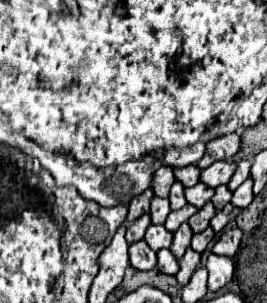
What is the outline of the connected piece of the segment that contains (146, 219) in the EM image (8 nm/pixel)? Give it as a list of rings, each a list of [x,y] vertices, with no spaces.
[[[149,213],[141,215],[141,219],[137,219],[135,223],[131,223],[131,225],[127,227],[127,241],[129,241],[129,243],[141,241],[141,239],[145,237],[145,231],[147,231],[149,225],[151,225],[151,217],[149,217]]]

